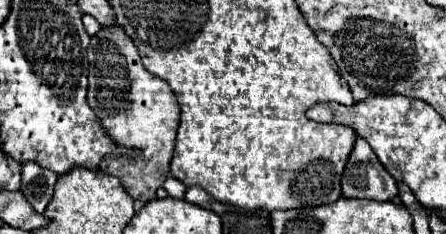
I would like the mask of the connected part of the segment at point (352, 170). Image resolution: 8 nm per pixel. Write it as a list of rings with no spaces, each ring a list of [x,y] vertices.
[[[356,138],[342,174],[342,194],[346,198],[392,200],[398,194],[396,180],[382,168],[366,140]]]

